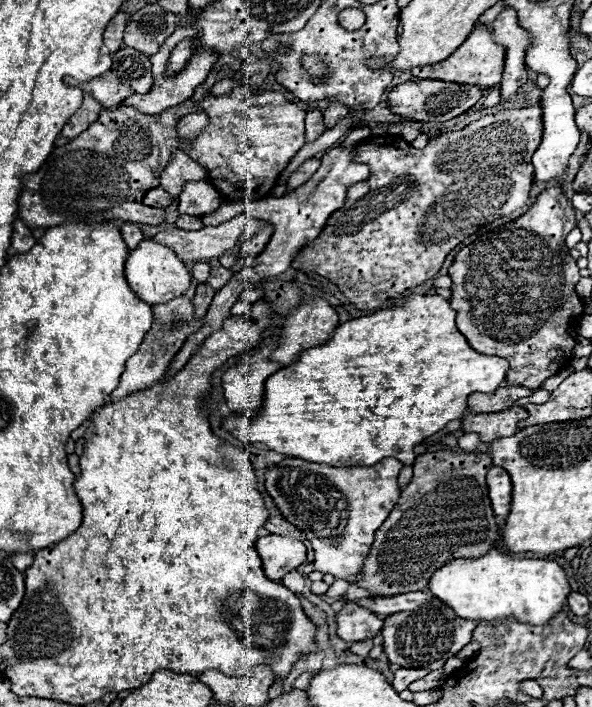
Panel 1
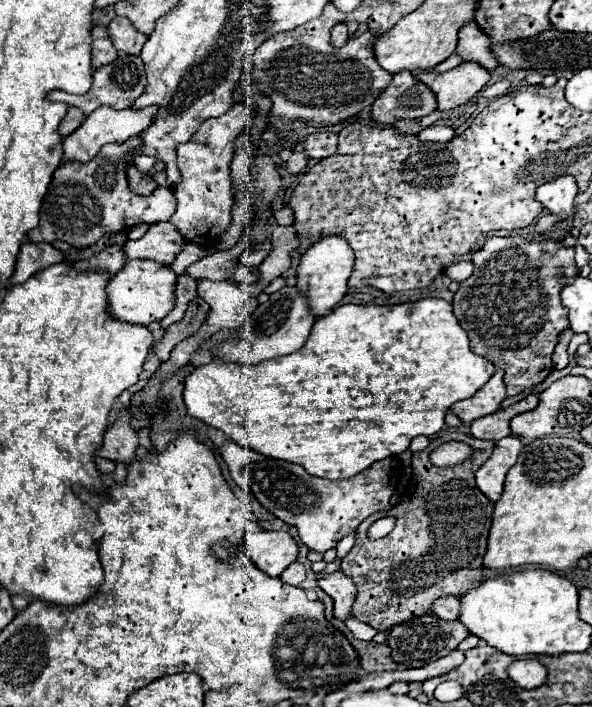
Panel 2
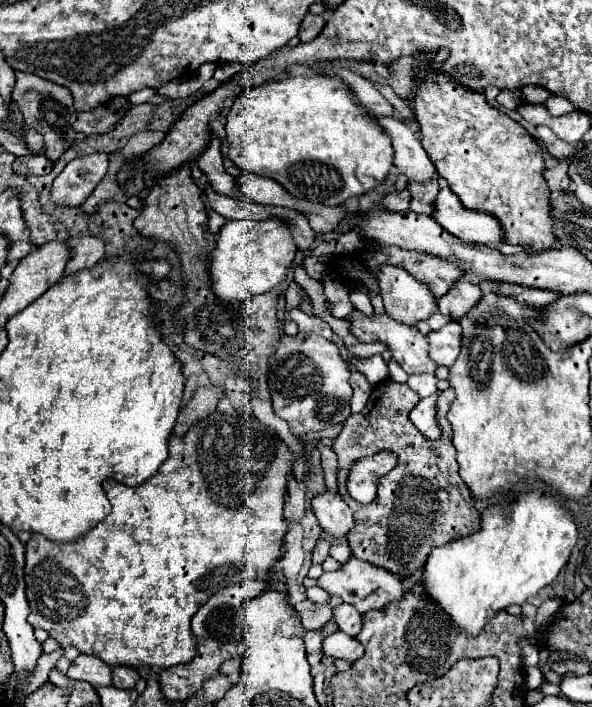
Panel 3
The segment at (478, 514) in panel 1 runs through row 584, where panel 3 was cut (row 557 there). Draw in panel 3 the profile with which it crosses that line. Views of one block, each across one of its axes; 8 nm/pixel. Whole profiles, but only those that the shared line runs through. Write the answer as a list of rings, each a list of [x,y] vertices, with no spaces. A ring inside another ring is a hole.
[[[384,380],[374,386],[366,408],[348,416],[342,432],[334,440],[334,452],[338,454],[338,488],[342,500],[352,508],[356,526],[348,534],[350,550],[356,558],[366,560],[392,574],[410,576],[422,570],[428,554],[450,540],[468,536],[478,530],[480,514],[474,506],[472,494],[458,476],[458,464],[452,446],[450,422],[446,420],[448,406],[454,400],[452,388],[440,393],[436,402],[436,422],[442,429],[438,440],[428,440],[408,418],[410,410],[418,404],[418,394],[406,384]],[[380,450],[392,450],[398,454],[398,466],[380,478],[380,486],[374,502],[360,504],[352,500],[346,488],[350,466]]]

